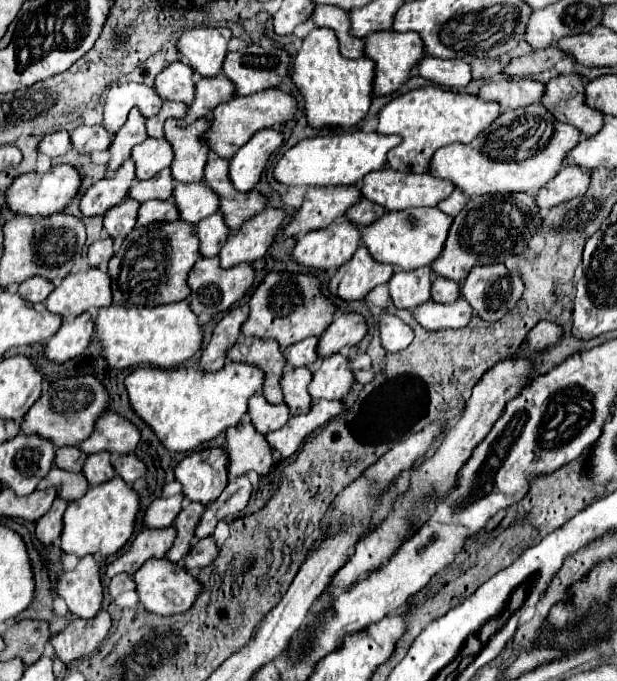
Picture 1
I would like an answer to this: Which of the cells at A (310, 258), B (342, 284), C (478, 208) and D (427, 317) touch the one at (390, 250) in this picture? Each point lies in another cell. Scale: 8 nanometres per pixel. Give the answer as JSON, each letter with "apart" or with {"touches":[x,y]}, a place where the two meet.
{"A":{"touches":[361,236]},"B":{"touches":[375,260]},"C":{"touches":[444,243]},"D":"apart"}

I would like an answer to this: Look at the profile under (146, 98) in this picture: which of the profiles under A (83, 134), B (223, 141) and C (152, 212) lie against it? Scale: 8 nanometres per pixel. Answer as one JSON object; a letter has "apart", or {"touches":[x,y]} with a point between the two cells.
{"A":{"touches":[106,129]},"B":"apart","C":"apart"}

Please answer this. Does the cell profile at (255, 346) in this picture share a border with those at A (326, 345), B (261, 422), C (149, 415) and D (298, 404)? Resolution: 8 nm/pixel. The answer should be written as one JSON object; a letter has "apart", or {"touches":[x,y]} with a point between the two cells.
{"A":"apart","B":{"touches":[270,402]},"C":{"touches":[252,365]},"D":{"touches":[280,384]}}

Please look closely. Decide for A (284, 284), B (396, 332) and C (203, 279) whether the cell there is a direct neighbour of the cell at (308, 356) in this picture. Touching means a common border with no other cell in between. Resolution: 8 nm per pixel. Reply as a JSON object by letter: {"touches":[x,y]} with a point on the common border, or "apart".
{"A":{"touches":[302,340]},"B":"apart","C":"apart"}

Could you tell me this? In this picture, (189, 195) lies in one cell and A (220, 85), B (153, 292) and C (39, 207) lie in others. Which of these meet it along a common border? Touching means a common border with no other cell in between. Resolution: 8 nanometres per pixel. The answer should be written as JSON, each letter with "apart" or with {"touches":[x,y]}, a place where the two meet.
{"A":"apart","B":{"touches":[187,222]},"C":"apart"}

